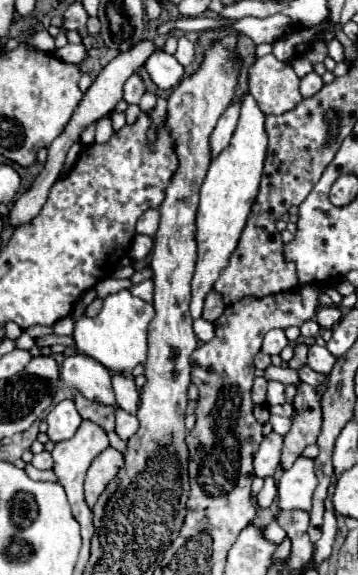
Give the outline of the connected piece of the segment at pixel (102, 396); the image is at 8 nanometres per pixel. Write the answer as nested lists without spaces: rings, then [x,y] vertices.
[[[75,354],[65,358],[61,368],[61,380],[67,382],[77,392],[81,392],[87,400],[117,408],[111,386],[111,374],[109,370],[105,370],[105,366],[93,362],[93,358],[85,354]]]

